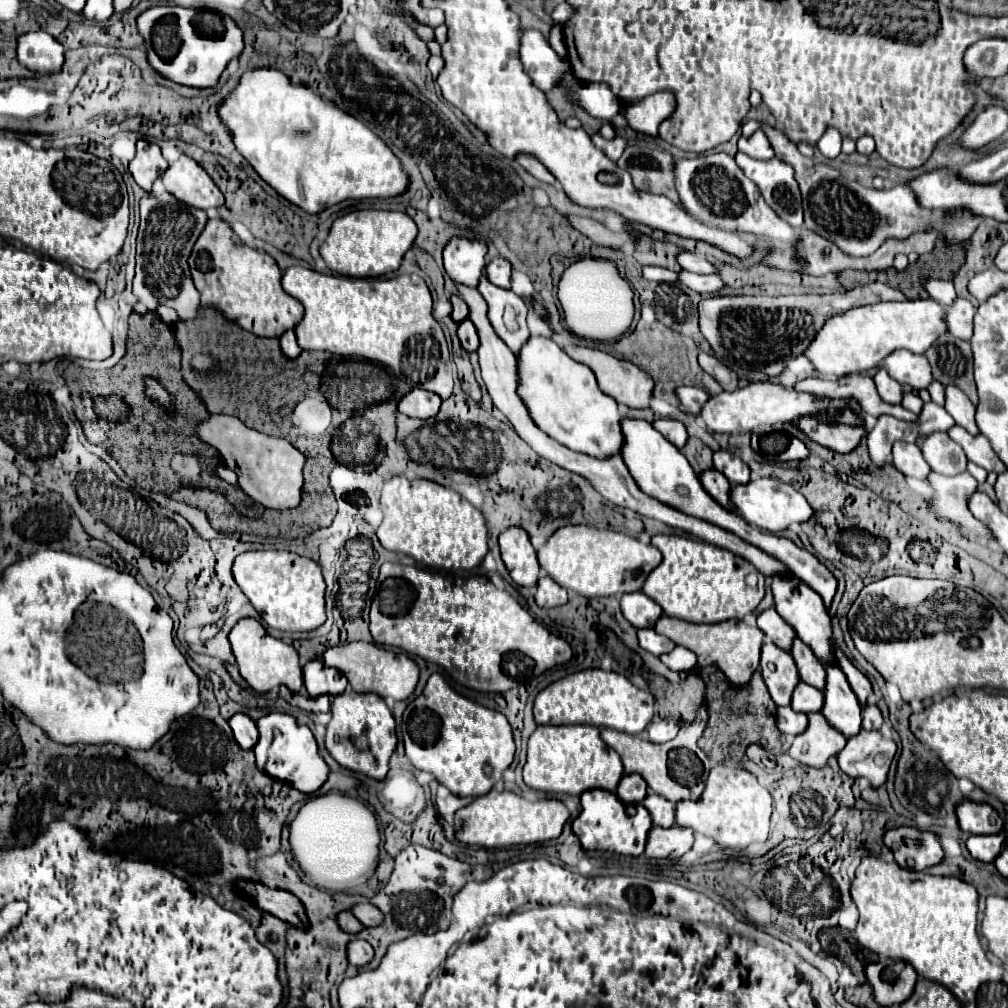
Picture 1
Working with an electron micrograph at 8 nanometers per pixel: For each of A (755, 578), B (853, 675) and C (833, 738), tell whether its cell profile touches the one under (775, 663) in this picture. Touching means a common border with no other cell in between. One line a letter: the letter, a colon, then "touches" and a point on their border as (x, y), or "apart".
A: apart
B: apart
C: apart

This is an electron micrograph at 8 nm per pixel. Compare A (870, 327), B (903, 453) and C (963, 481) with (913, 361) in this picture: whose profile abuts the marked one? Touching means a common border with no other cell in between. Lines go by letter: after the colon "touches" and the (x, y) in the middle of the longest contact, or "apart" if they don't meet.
A: touches (902, 349)
B: apart
C: apart

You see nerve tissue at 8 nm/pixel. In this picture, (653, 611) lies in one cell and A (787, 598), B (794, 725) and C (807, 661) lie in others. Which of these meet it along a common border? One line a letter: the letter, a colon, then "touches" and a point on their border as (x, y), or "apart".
A: apart
B: apart
C: apart

